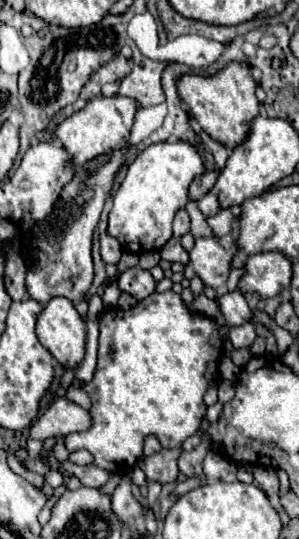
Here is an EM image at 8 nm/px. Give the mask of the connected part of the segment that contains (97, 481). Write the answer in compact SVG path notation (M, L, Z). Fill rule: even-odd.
M64 461L62 467L64 467L68 473L76 475L76 477L82 481L82 485L94 487L94 489L100 489L100 487L102 487L104 483L108 483L108 479L110 479L110 473L104 471L104 469L100 469L100 467L96 467L96 465L80 467L80 465L74 465L74 463L70 463L70 461Z

